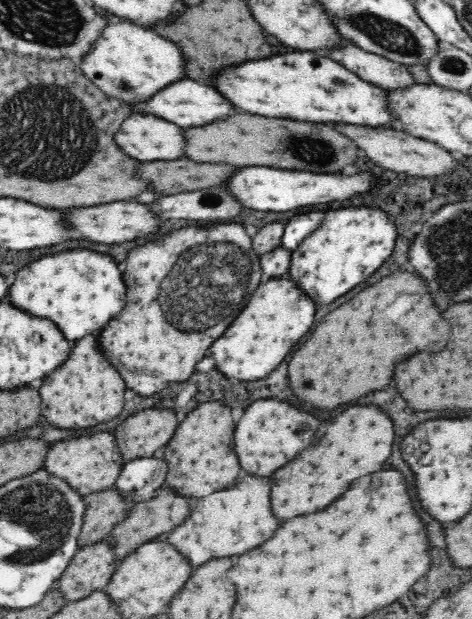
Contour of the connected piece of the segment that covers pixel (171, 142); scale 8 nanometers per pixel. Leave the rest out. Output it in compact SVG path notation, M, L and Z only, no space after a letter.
M131 113L112 138L126 155L140 161L178 159L184 153L182 129L152 115Z

